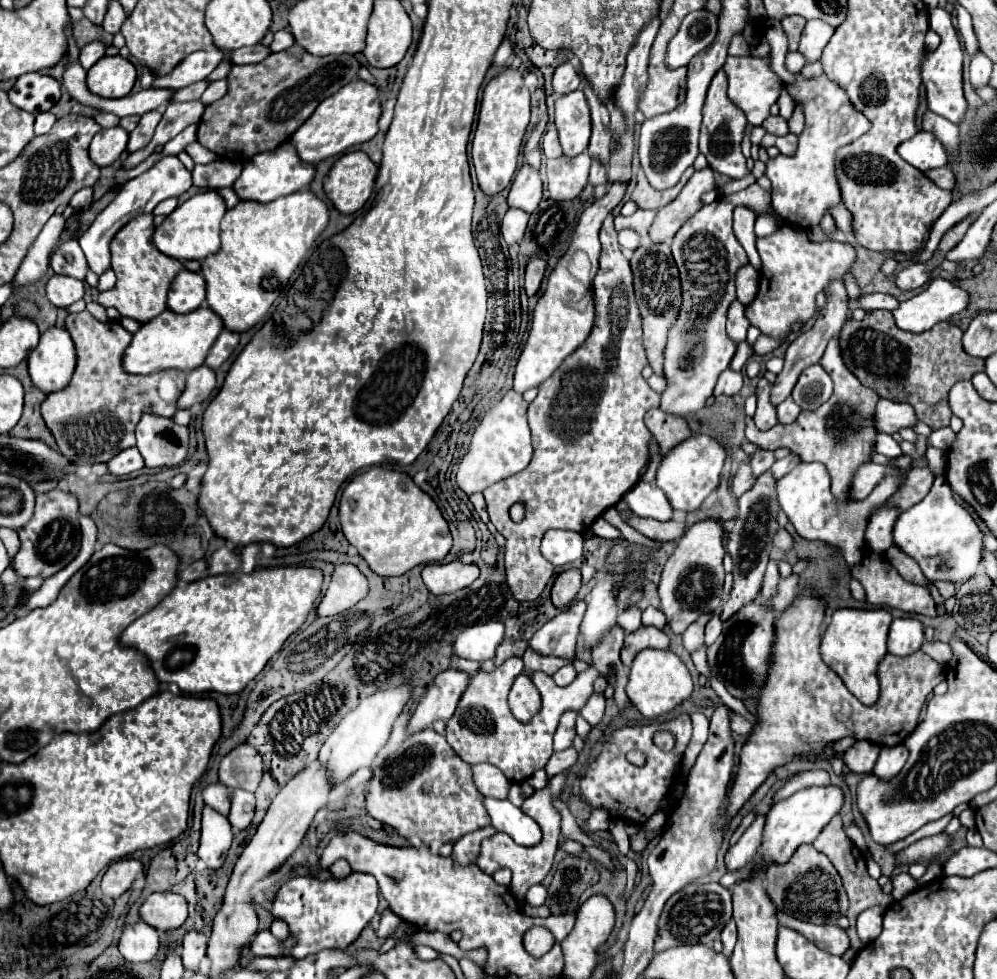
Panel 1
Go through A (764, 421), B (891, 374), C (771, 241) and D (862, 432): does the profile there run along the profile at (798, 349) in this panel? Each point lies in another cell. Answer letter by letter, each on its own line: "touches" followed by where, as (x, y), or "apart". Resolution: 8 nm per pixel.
A: touches (769, 397)
B: touches (843, 326)
C: touches (830, 282)
D: touches (825, 347)

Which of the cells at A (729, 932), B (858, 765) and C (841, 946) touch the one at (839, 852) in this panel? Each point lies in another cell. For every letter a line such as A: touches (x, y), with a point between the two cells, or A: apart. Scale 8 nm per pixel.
A: apart
B: apart
C: touches (849, 938)

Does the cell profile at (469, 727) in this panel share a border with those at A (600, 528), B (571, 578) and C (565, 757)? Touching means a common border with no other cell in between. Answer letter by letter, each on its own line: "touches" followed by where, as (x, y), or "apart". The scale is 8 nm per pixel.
A: apart
B: apart
C: touches (548, 759)

